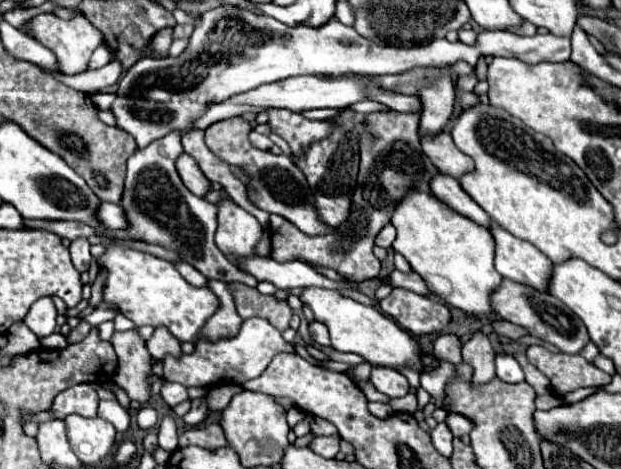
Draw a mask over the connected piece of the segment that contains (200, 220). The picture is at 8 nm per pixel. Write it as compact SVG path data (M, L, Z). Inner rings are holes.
M171 131L165 137L153 141L145 149L137 149L127 161L127 179L121 207L131 219L131 237L155 243L165 249L181 253L183 261L199 269L207 279L217 281L239 281L249 287L257 287L257 279L239 271L231 261L217 249L213 237L217 229L217 207L197 195L193 195L181 181L175 161L183 153L181 131Z

